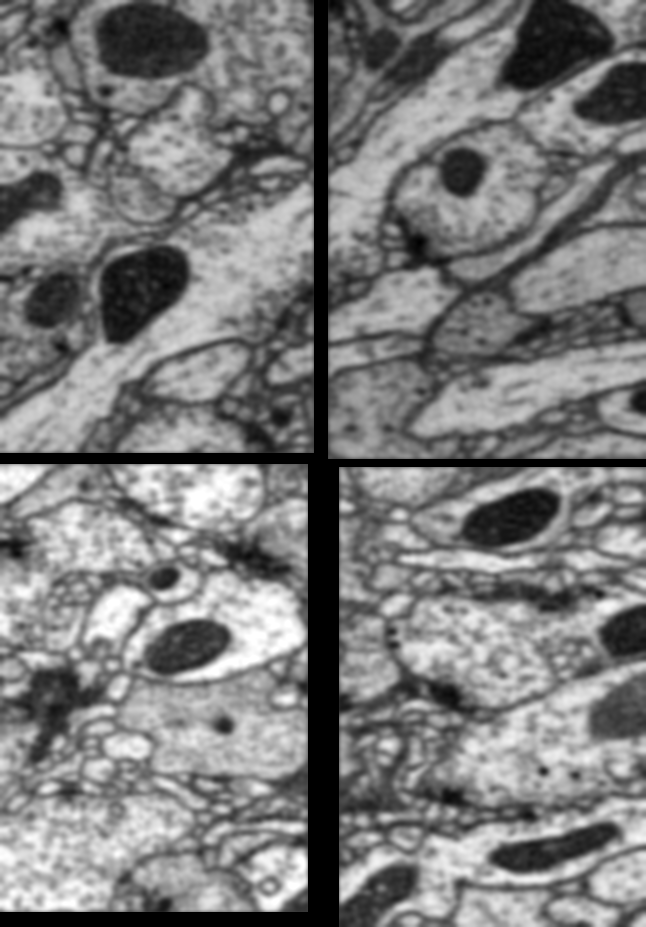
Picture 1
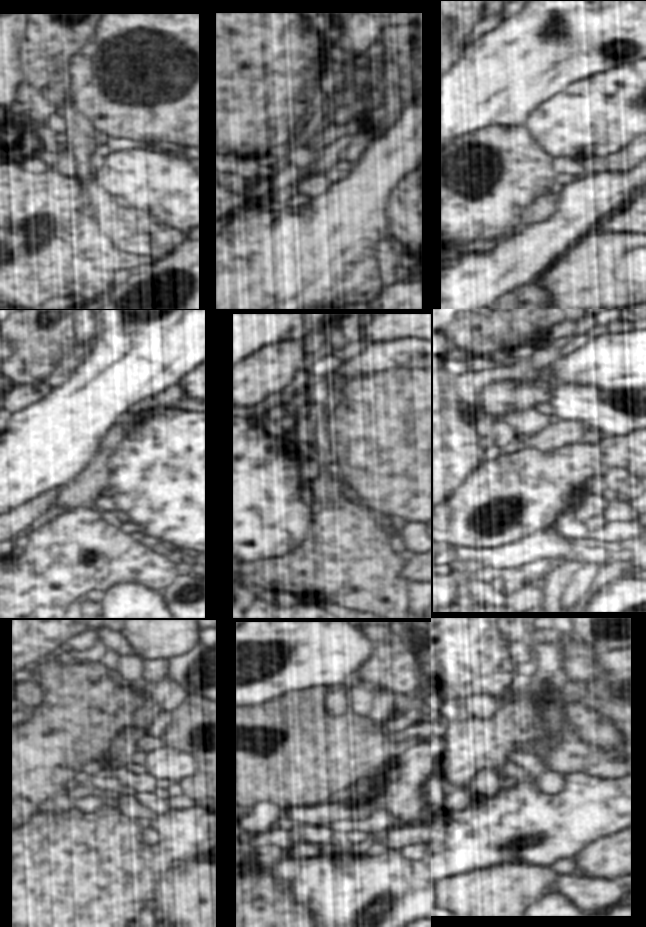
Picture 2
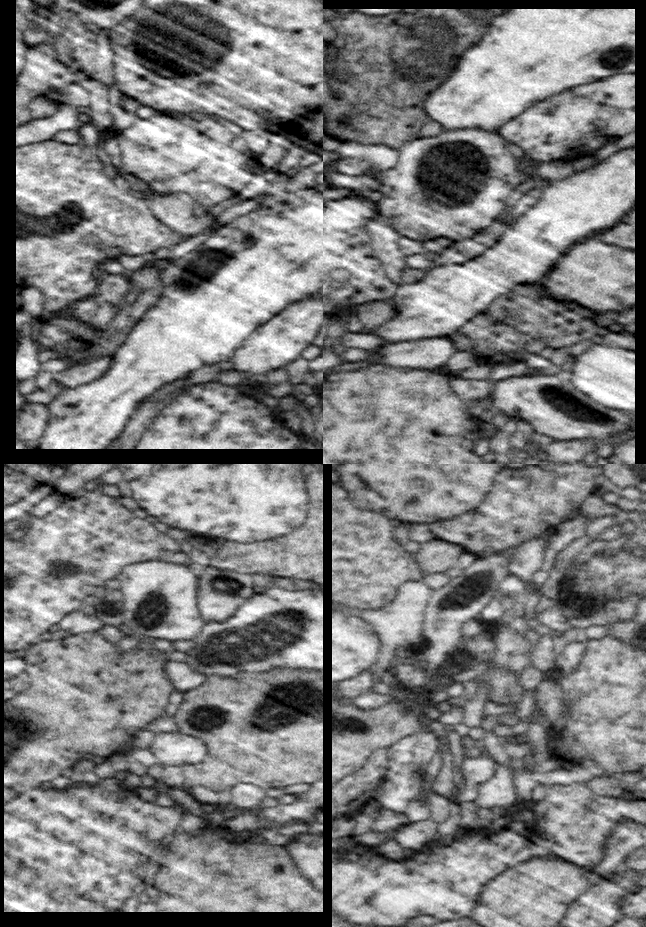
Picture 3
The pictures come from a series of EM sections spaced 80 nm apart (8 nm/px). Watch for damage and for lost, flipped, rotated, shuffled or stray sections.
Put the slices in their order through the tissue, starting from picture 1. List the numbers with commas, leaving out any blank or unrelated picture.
1, 2, 3

